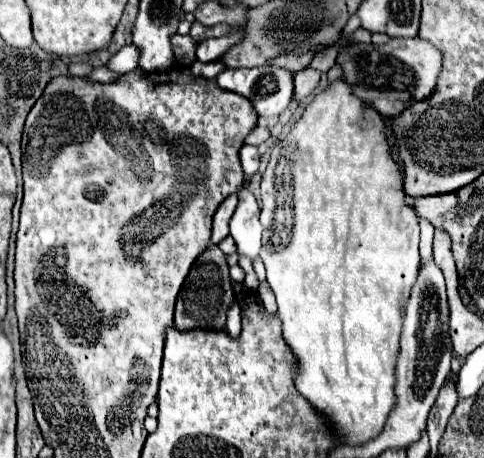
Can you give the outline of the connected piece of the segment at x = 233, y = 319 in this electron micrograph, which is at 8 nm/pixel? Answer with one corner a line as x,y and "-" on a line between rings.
234,301
234,305
230,307
228,311
228,323
226,323
226,331
232,335
232,337
238,337
240,331
242,331
242,317
240,317
240,307
238,303

